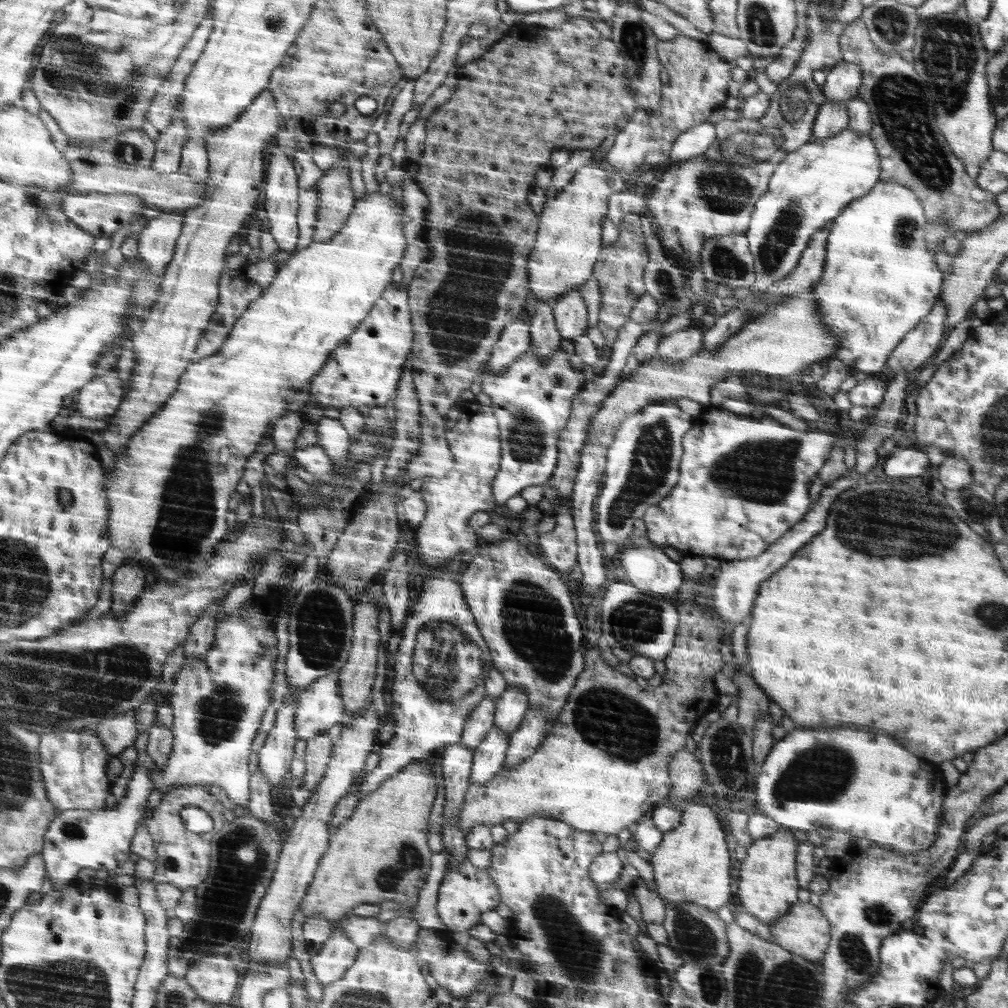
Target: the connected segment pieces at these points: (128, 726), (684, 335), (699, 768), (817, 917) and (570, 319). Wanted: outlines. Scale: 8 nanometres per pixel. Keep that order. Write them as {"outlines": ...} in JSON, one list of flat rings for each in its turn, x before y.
{"outlines":[[[139,707,132,711,118,715,103,721,102,725,98,725,98,736,104,740,107,749,111,755,122,754,124,750,128,750,130,746,134,746,138,742,140,736,140,724,138,716]],[[704,325,690,326,682,331,676,331,661,339,657,358,662,362,683,362,694,358,703,348]],[[681,748,670,762,669,776,673,782,669,804,678,806,686,798,699,793,700,788,706,785,705,770,697,753,690,753]],[[798,901,789,912,769,926,774,943,790,952,818,960,826,955,830,947,832,928,825,913,812,903]],[[573,290,557,298,552,306,555,325,561,338,568,338,573,341,577,336,582,336,588,328,586,322,586,306,579,290]]]}

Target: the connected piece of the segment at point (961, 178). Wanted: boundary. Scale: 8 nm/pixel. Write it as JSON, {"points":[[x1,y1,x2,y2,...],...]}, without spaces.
{"points":[[857,20,845,28,844,34,840,38,841,55,845,62,857,64,862,69,862,84,857,94,864,100,866,107,870,109,871,130,869,133,878,157,880,157,880,181,890,181,894,179,896,183,905,185,917,193,924,202,926,216,930,222,945,220,949,232,963,230,973,233,992,224,996,219,1002,218,996,200,996,194,984,191,977,186,976,180,966,173,966,168,962,161,954,156,954,150,950,147,950,142,942,136,938,129,937,110,933,96,925,81,913,63,900,57,898,53,883,53,869,35,869,30,863,20]]}

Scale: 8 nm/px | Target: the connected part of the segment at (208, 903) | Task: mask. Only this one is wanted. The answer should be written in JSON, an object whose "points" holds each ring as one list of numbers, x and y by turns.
{"points":[[242,814,238,820,227,821,225,829,213,840,212,872,206,883,198,887,198,914,191,924,185,925,181,935,171,938,169,961,170,975,186,977,191,966,206,956,228,955,241,947,244,936,253,928,254,914,261,900,268,894,280,858,280,834,284,830,278,824,264,824,251,814]]}

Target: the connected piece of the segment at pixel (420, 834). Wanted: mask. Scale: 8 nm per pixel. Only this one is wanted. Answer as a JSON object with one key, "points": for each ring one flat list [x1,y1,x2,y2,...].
{"points":[[436,757,419,759,407,764,398,774,387,778,368,796,359,800,353,815,345,820,331,835,329,848,321,859,313,882,300,904,306,917,322,915,326,920,336,924,354,907,362,904,378,904,392,900,402,906,415,907,418,892,426,882,426,874,430,872,430,848,428,848,428,818,430,808,436,798,436,779,432,764]]}

